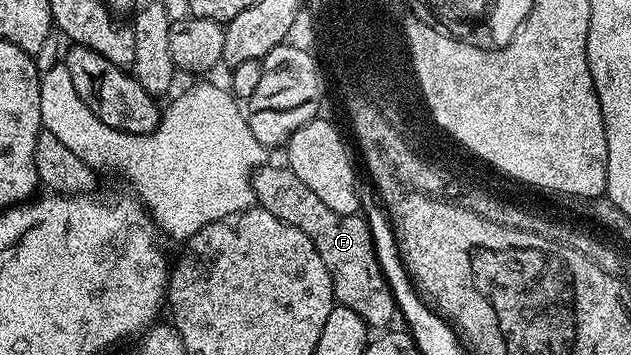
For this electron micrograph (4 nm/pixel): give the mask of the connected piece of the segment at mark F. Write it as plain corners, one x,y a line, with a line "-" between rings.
268,163
256,169
251,176
251,186
258,208
269,211
269,215
277,215
277,219
305,231
305,235
313,239
317,255
321,255
325,267
329,267
336,302
349,307
349,311
357,311
372,330
386,330
392,324
390,321
397,317
397,306
362,216
337,215
337,211
329,211
329,207
325,207
325,203
321,203
321,199
317,199
317,195
313,195
313,191
309,191
309,187
305,187
283,163

